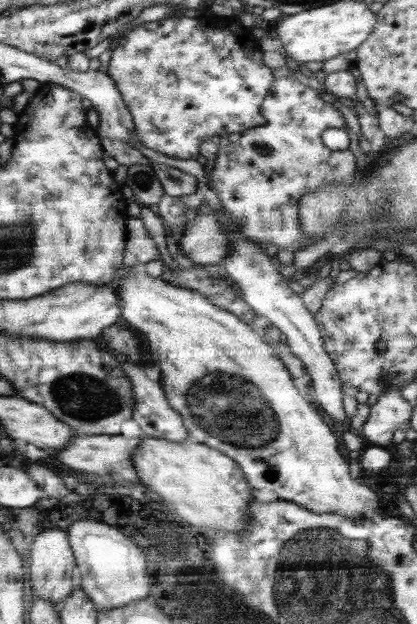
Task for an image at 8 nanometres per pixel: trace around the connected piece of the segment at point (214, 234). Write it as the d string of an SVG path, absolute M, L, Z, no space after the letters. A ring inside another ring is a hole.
M215 213L197 215L193 220L186 220L182 228L183 236L177 241L177 248L193 263L221 264L229 257L231 244Z

